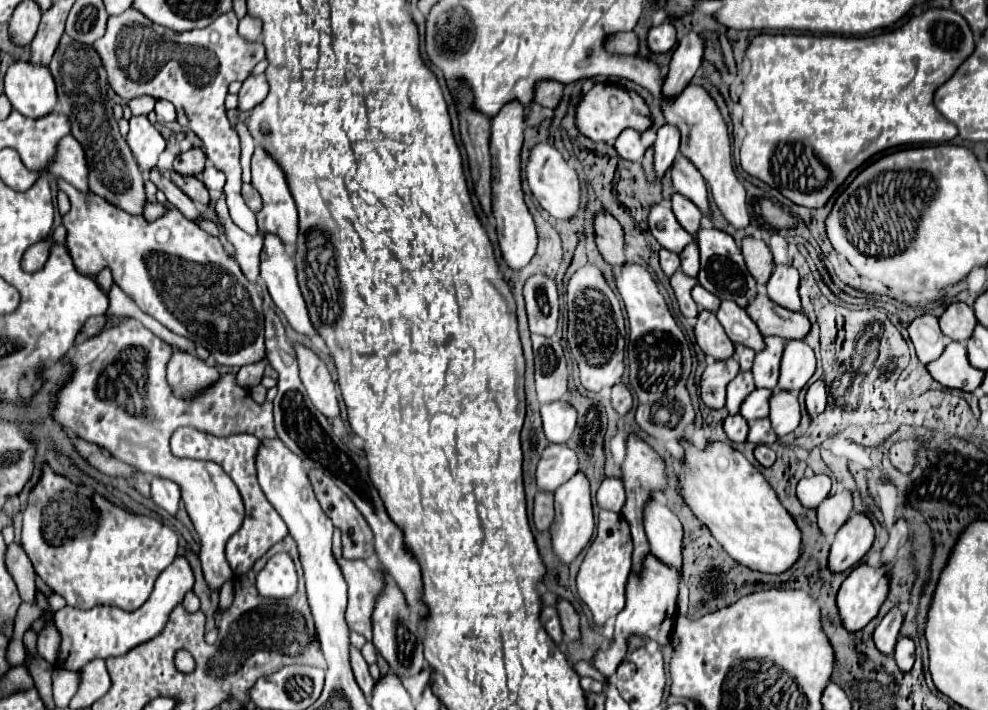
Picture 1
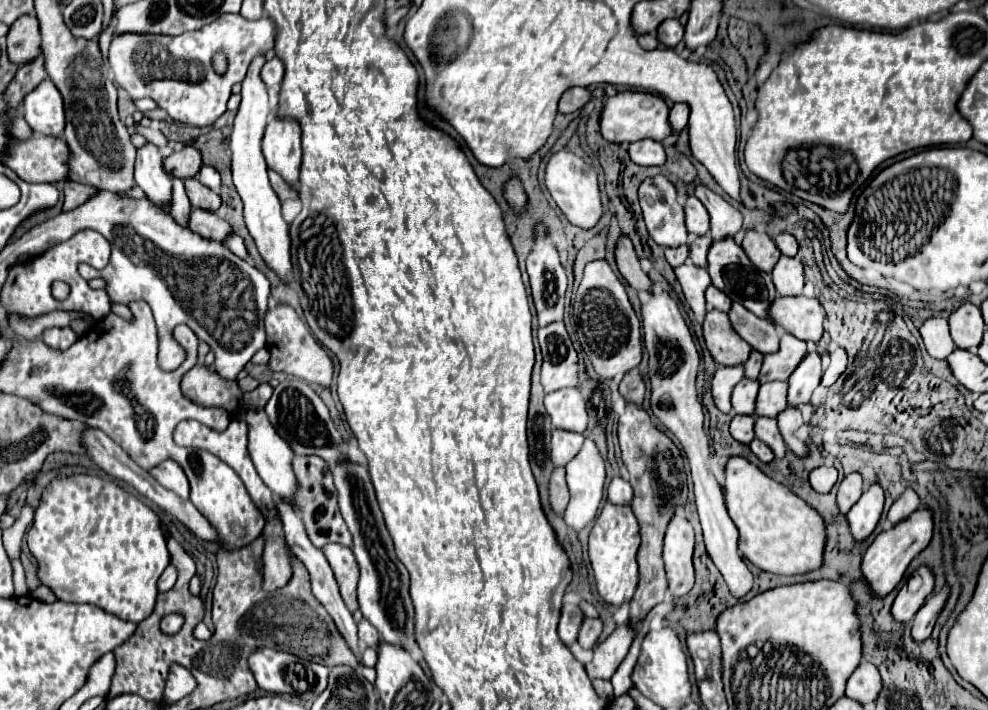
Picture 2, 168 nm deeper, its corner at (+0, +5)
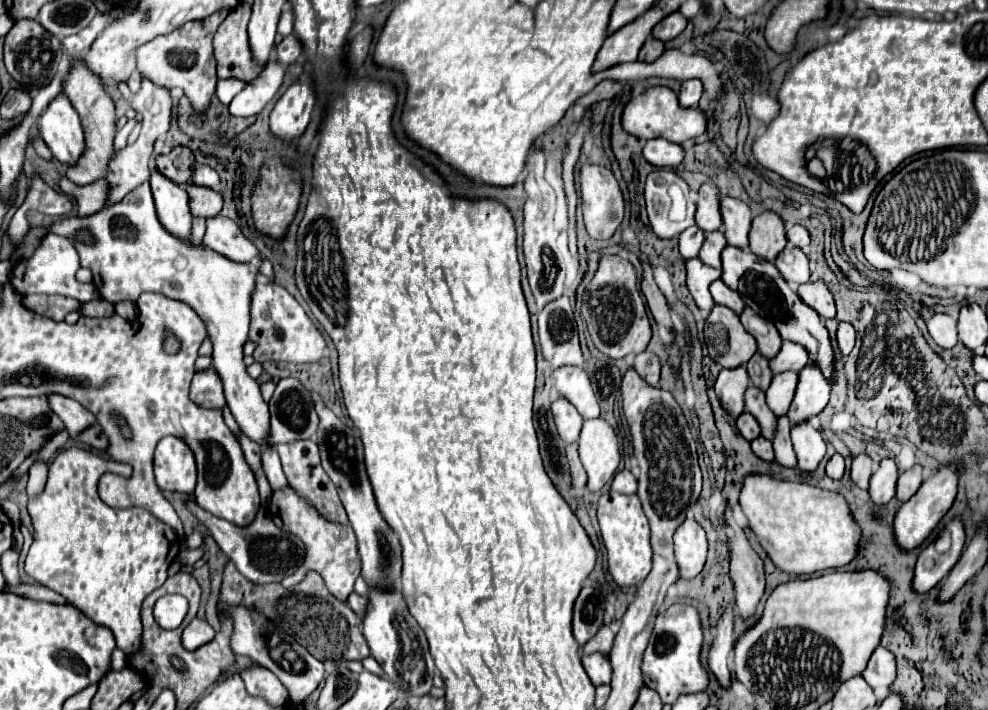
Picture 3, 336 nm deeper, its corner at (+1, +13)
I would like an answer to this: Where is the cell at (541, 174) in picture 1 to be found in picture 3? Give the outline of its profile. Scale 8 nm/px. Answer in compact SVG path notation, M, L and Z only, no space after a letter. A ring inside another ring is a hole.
M583 165L583 169L581 169L581 193L583 193L583 219L585 219L587 233L593 239L601 239L601 241L611 239L625 217L623 191L621 191L619 181L615 179L613 171L599 167L599 165Z

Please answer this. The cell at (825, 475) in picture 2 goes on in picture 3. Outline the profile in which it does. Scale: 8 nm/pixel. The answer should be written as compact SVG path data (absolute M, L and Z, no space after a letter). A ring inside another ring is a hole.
M835 453L827 463L827 475L831 479L841 479L843 473L845 473L845 459L839 453Z

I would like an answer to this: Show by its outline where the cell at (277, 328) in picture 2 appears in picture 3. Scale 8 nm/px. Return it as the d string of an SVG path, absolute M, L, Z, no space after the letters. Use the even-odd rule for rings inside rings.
M257 283L251 293L251 325L249 339L257 345L253 351L255 361L293 361L313 363L325 357L325 339L305 309L277 283Z

